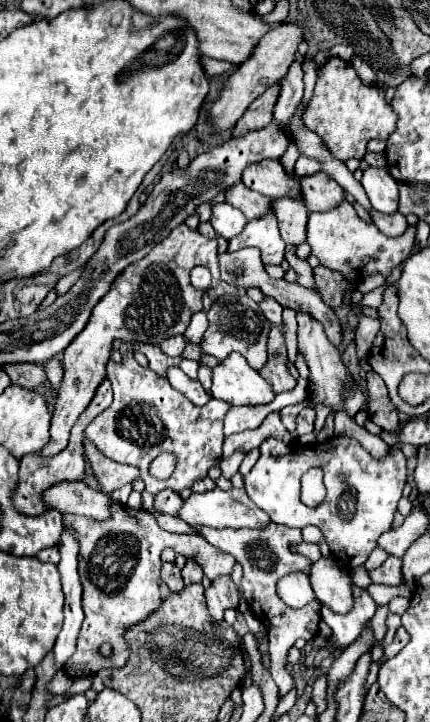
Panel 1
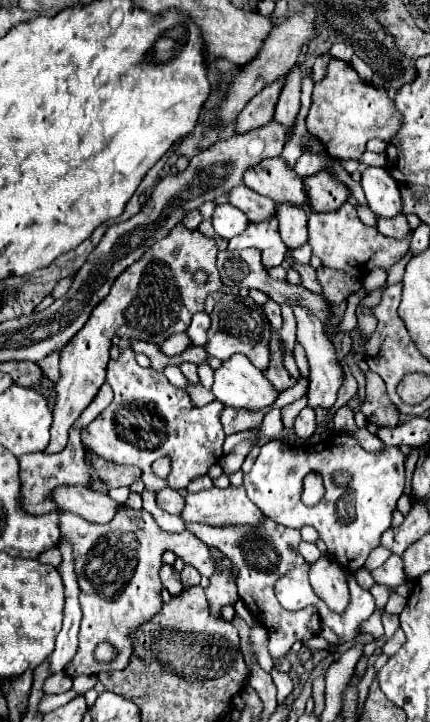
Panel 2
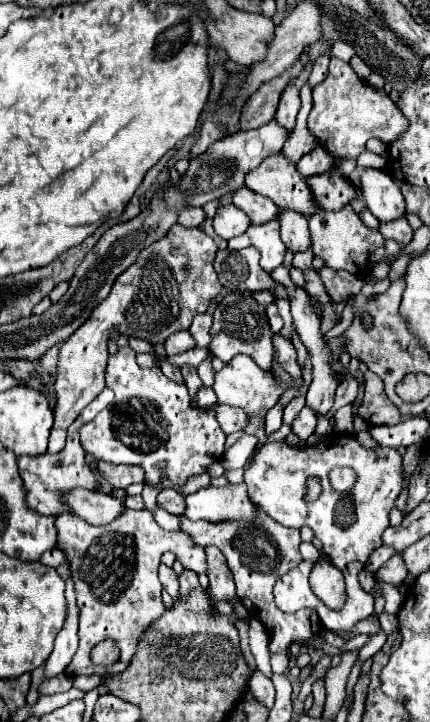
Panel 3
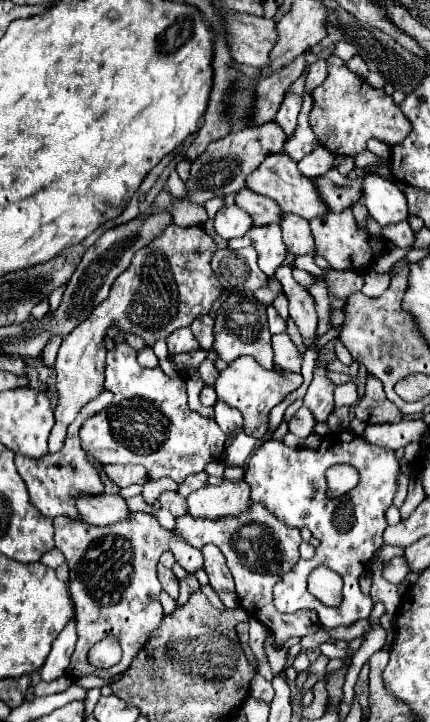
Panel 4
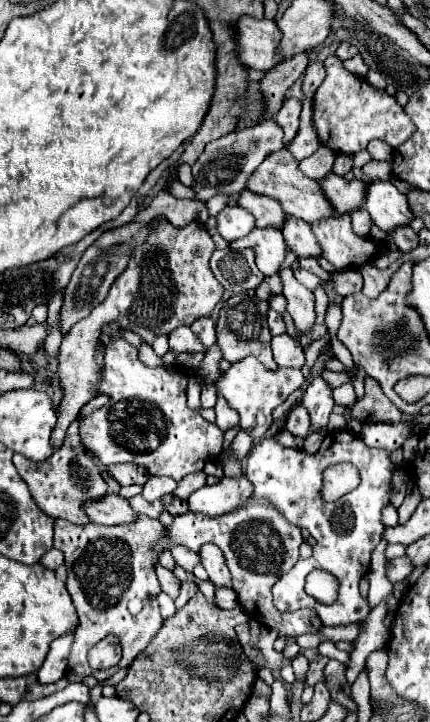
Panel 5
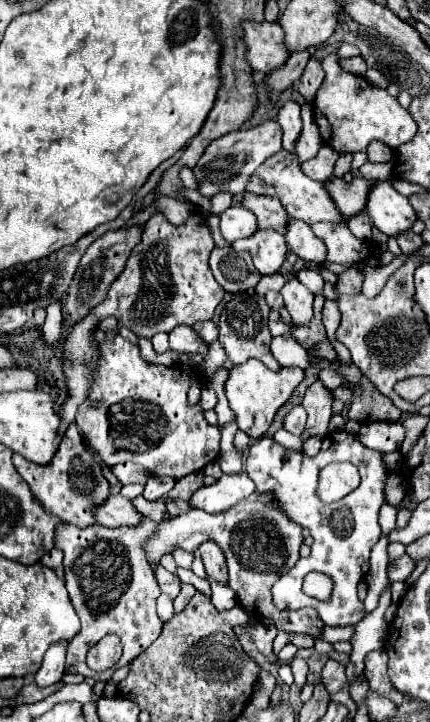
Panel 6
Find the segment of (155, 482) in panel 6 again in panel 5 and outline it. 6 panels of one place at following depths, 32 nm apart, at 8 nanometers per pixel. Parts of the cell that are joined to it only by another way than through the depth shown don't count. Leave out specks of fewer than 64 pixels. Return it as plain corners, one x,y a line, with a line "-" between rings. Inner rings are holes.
149,477
143,486
142,496
150,502
156,496
162,495
162,492
172,492
177,487
177,482
170,477

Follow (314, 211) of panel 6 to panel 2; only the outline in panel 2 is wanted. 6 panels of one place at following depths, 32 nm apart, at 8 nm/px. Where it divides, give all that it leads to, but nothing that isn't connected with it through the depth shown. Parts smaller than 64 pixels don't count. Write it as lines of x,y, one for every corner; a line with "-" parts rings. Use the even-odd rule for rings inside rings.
282,158
262,160
244,172
244,184
274,202
294,202
308,208
302,178
284,164

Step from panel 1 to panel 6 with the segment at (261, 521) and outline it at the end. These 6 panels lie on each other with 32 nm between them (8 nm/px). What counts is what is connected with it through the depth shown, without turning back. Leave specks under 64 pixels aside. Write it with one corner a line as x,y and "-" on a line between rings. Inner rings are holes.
246,472
222,476
212,486
202,486
196,490
190,498
190,508
200,508
208,514
226,512
238,502
242,502
246,496
254,492
252,480
248,480

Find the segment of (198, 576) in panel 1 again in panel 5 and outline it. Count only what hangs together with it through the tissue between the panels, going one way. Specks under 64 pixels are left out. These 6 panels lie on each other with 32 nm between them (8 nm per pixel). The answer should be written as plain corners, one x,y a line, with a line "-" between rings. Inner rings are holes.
182,582
182,586
180,586
180,596
176,598
176,608
182,608
196,590
198,590
198,584
196,584
196,582

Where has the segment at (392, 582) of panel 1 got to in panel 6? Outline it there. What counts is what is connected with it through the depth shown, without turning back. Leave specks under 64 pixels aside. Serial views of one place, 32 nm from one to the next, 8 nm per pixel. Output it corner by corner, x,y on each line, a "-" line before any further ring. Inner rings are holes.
404,554
402,558
396,558
388,564
388,578
390,582
396,582
396,580
406,580
410,576
410,572
414,570
414,560
410,560
408,554

